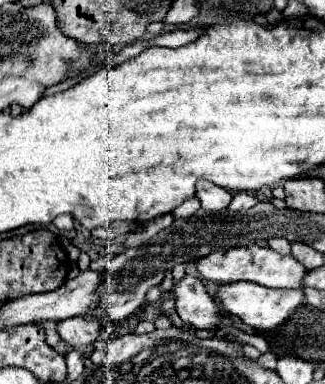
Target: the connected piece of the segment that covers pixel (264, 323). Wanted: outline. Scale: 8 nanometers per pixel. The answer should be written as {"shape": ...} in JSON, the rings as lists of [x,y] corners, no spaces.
{"shape":[[[249,281],[221,285],[217,293],[223,301],[225,311],[239,317],[241,321],[251,325],[253,329],[261,329],[261,331],[279,327],[297,307],[301,307],[305,303],[303,289],[269,289],[269,287],[263,287],[257,283],[249,283]]]}

